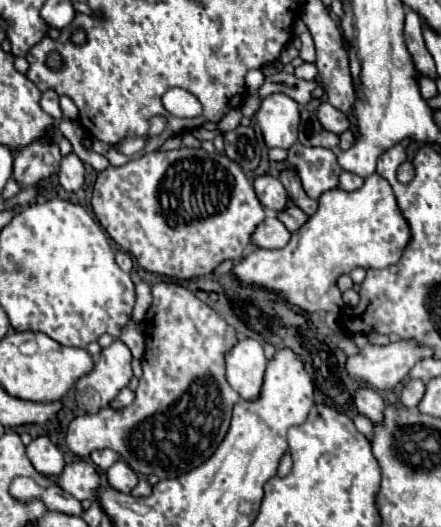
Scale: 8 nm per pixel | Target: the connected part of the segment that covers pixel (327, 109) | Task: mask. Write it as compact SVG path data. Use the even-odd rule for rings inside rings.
M328 101L320 103L320 107L318 107L318 121L322 123L322 127L326 131L332 131L336 135L344 133L350 127L350 119L342 111L334 109Z

